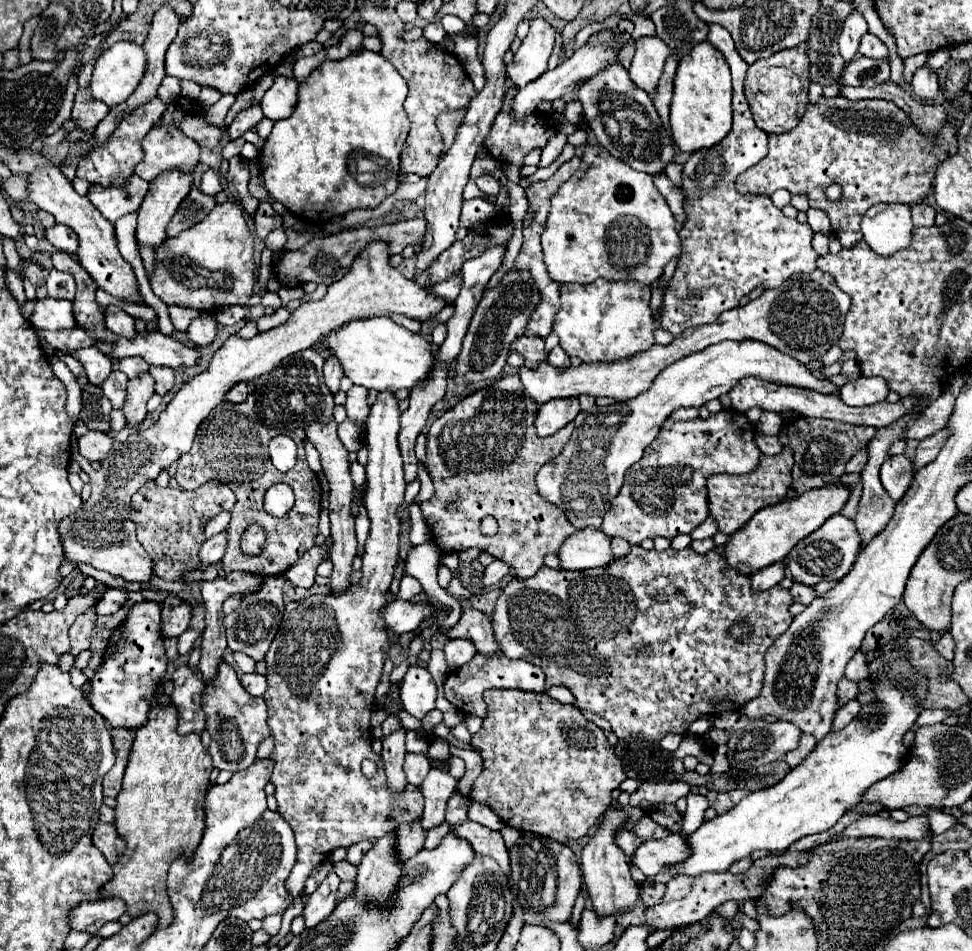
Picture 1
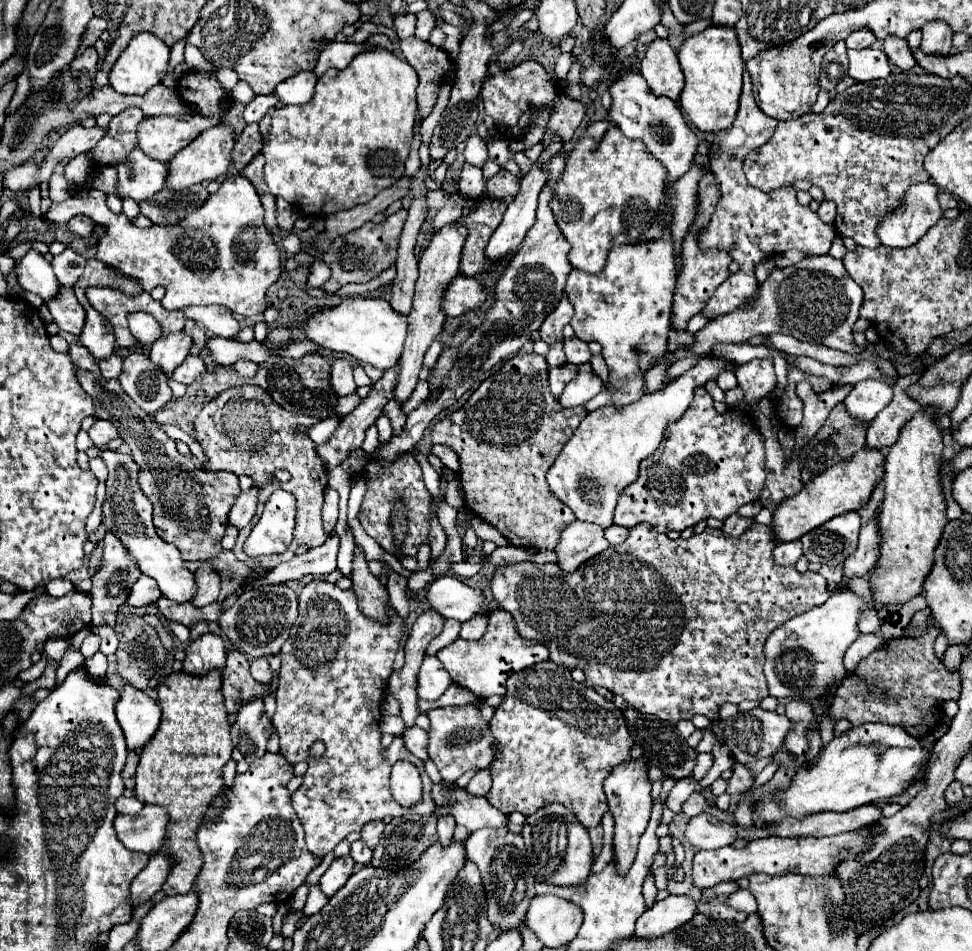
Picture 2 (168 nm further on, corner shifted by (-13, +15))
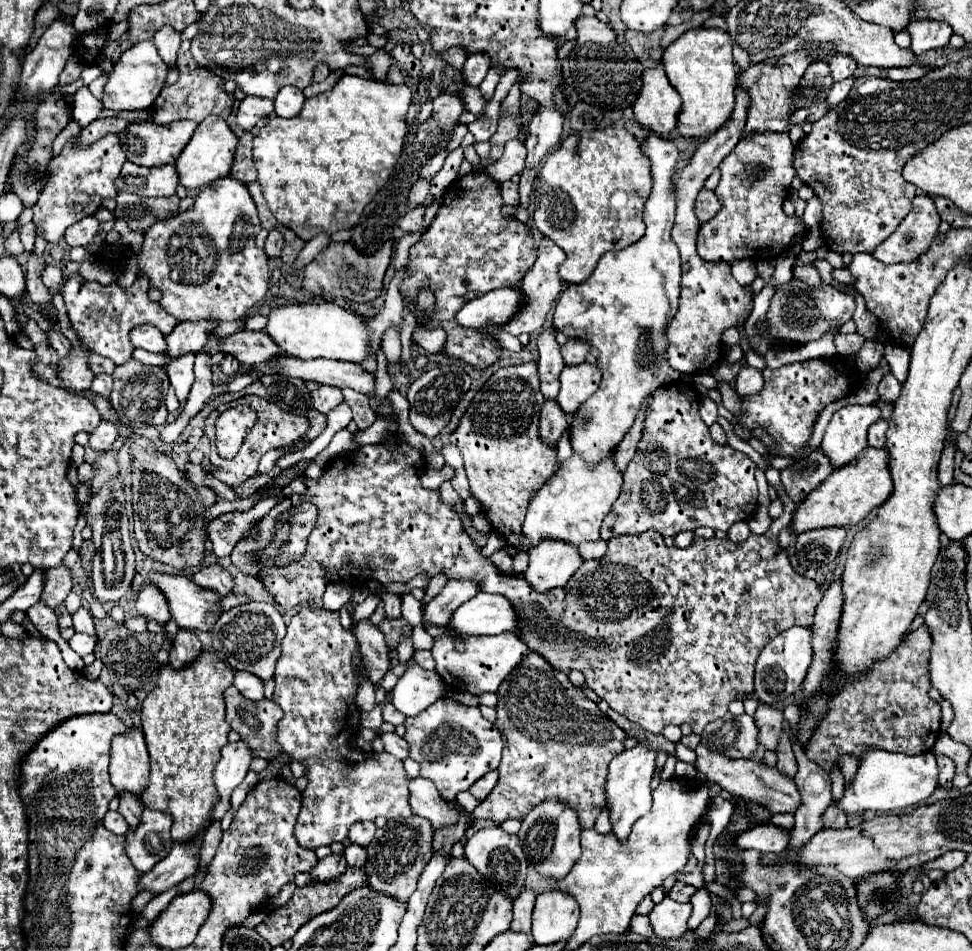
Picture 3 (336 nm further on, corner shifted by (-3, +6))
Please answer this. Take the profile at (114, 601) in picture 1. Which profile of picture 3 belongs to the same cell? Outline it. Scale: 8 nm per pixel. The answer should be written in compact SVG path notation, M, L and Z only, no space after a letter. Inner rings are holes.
M150 584L146 586L140 596L138 596L138 602L136 602L136 610L140 616L146 616L146 618L152 618L160 624L166 624L172 620L170 616L170 608L168 608L168 600L166 596L158 590L158 586Z

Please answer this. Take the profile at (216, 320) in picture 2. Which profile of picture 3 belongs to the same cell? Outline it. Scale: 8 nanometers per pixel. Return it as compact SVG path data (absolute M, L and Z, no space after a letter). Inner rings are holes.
M236 332L232 336L220 338L220 350L236 356L242 364L266 364L282 356L280 346L266 332Z

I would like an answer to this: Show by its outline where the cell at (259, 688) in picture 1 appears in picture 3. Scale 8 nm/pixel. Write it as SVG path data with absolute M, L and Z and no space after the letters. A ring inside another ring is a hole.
M236 672L234 686L248 700L254 700L256 702L256 700L262 700L264 698L264 682L258 676L250 674L250 672Z

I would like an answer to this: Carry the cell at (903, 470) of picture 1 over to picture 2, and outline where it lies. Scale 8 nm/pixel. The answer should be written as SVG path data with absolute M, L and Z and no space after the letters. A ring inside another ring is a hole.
M920 413L914 421L908 421L886 455L886 493L878 515L884 543L870 577L870 589L878 609L892 603L904 603L922 591L922 583L934 561L934 549L944 525L948 523L946 501L940 485L942 435L932 419L934 413Z

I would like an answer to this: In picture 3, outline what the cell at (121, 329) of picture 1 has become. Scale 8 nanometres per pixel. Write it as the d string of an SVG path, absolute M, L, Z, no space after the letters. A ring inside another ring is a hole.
M138 326L130 332L130 338L136 348L144 348L156 354L162 354L166 350L166 340L162 332L158 332L154 326Z

